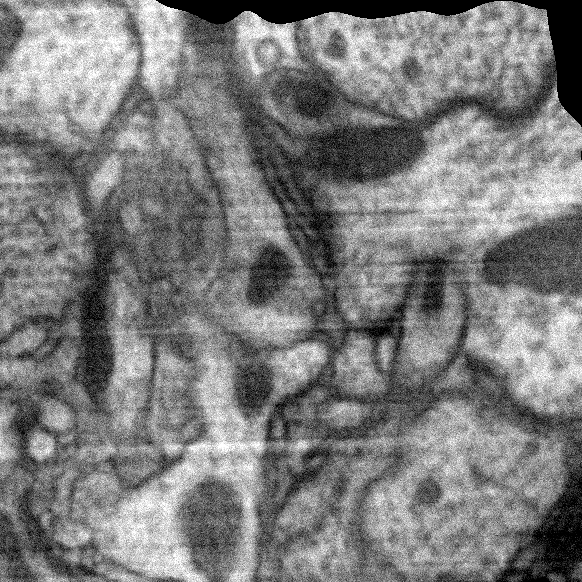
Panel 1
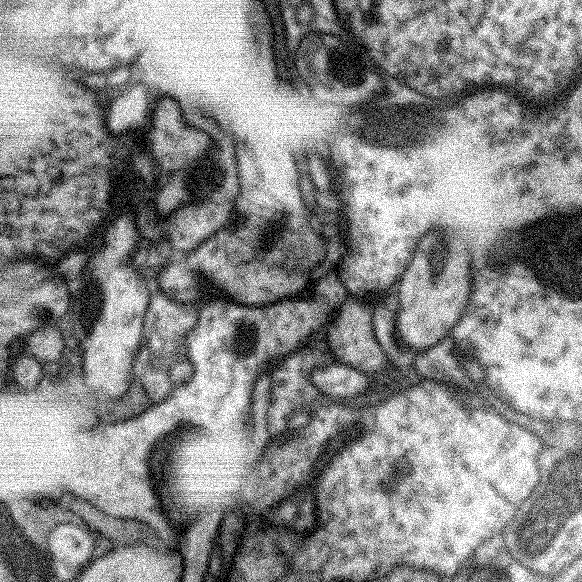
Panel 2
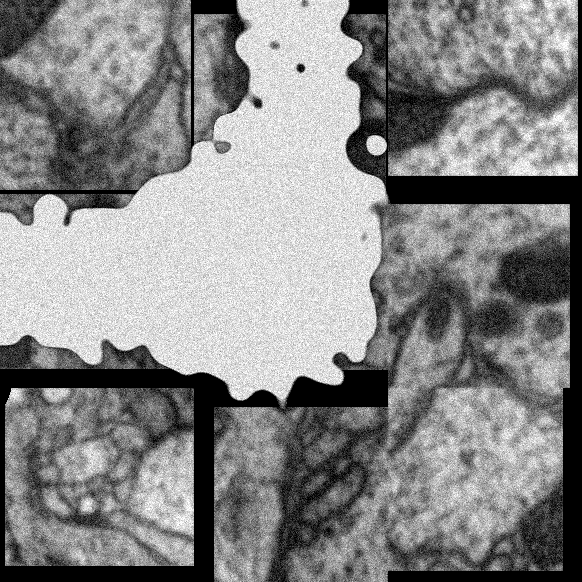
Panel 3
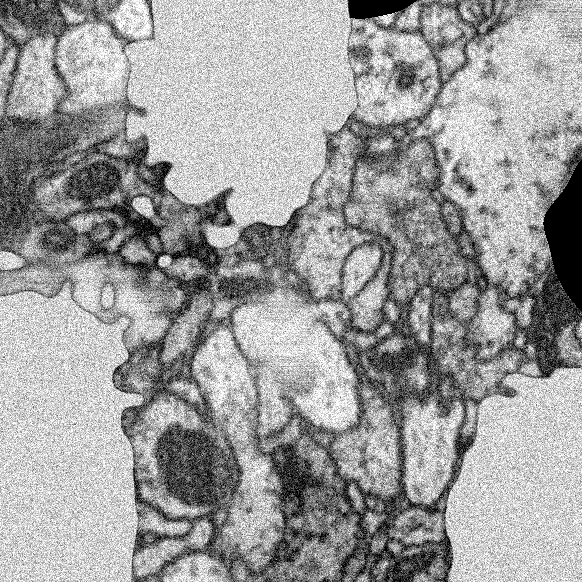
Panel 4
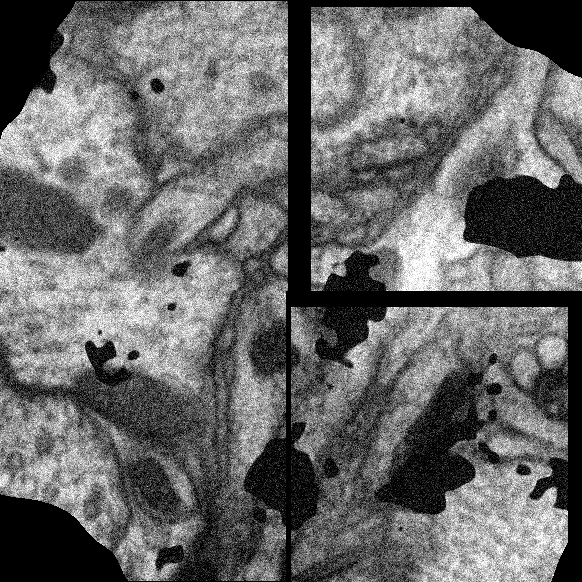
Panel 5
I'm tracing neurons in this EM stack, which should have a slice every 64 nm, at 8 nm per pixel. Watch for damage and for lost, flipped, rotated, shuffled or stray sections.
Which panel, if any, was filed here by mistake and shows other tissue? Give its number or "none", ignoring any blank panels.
4

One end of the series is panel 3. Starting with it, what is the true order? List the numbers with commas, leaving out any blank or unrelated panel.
3, 5, 1, 2

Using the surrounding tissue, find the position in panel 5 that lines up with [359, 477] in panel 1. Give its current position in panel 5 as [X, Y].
[334, 139]

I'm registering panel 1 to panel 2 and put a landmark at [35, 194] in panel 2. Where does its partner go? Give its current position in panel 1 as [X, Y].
[27, 271]

